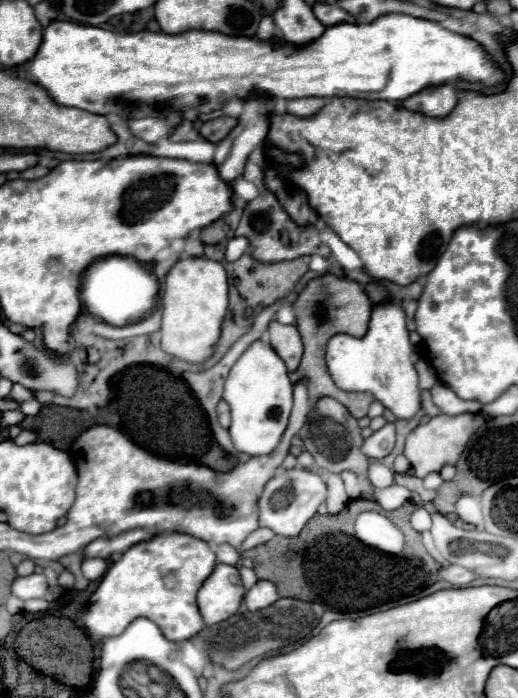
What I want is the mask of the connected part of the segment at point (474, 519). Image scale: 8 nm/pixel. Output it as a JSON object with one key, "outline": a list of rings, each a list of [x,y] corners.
{"outline":[[[460,494],[458,502],[456,502],[456,514],[470,524],[480,524],[480,498],[478,496],[470,496],[470,494]]]}

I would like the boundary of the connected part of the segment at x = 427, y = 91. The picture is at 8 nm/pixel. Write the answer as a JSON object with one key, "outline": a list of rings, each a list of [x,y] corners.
{"outline":[[[452,82],[424,88],[402,102],[404,108],[414,112],[424,112],[430,116],[446,116],[456,102],[456,86]]]}

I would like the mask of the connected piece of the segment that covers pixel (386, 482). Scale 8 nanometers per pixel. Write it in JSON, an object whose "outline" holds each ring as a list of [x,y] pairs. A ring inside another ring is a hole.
{"outline":[[[370,462],[368,466],[368,478],[376,488],[386,488],[394,482],[394,474],[388,466],[382,466],[378,462]]]}

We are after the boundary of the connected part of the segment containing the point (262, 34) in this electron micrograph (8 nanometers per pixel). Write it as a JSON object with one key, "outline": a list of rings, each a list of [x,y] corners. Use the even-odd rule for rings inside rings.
{"outline":[[[262,14],[262,20],[260,20],[260,26],[258,26],[256,36],[258,36],[260,40],[268,40],[268,38],[272,38],[272,36],[276,36],[276,34],[278,34],[278,30],[276,30],[272,18],[270,18],[268,14]]]}

